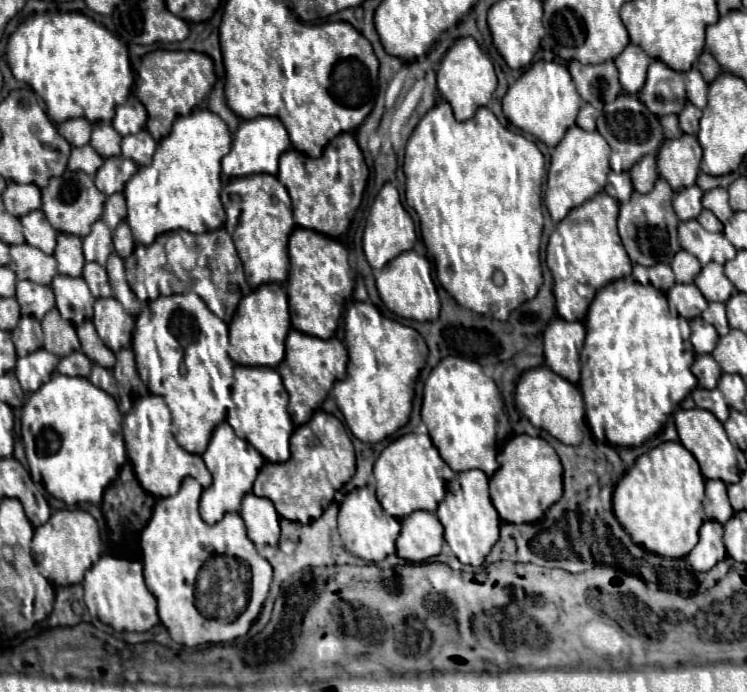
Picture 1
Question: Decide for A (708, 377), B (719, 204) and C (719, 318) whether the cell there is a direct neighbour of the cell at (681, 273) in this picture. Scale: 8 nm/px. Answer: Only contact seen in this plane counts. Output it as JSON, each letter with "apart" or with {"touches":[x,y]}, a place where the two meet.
{"A":"apart","B":"apart","C":"apart"}

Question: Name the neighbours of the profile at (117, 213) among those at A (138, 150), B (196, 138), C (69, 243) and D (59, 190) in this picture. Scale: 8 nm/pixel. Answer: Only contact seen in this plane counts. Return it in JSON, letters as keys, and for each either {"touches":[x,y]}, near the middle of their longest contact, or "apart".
{"A":"apart","B":{"touches":[126,205]},"C":"apart","D":{"touches":[103,207]}}

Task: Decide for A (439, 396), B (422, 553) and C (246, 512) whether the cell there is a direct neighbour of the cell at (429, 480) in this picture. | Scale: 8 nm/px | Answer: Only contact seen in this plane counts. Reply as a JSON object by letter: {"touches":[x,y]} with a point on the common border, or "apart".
{"A":{"touches":[439,452]},"B":{"touches":[416,511]},"C":"apart"}

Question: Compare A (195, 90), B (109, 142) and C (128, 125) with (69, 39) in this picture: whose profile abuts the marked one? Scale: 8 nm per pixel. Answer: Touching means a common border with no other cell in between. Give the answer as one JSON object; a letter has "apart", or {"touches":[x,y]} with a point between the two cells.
{"A":{"touches":[134,83]},"B":{"touches":[102,121]},"C":{"touches":[118,105]}}

